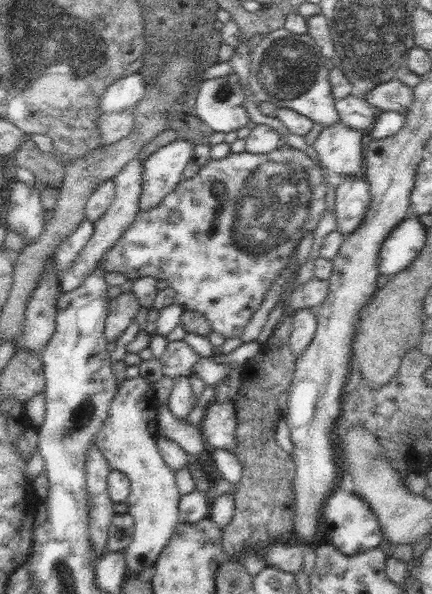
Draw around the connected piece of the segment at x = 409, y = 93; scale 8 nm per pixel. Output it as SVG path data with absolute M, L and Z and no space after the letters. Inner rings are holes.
M394 77L393 80L368 90L368 94L365 94L365 100L371 106L377 106L381 110L393 110L405 114L406 110L413 104L414 90Z

